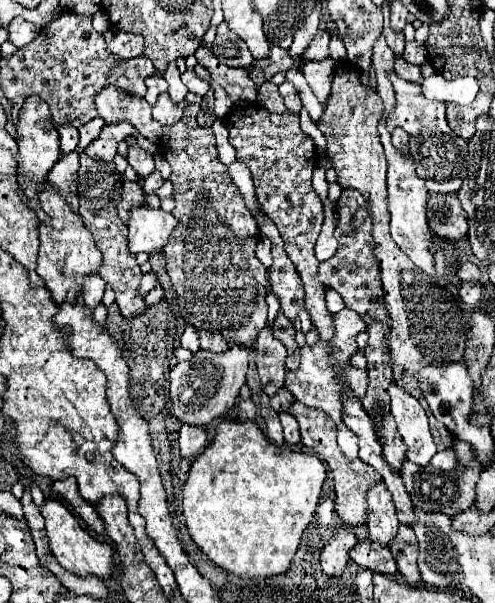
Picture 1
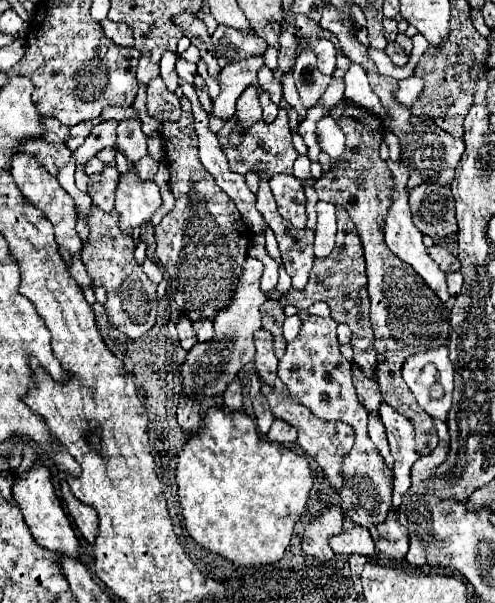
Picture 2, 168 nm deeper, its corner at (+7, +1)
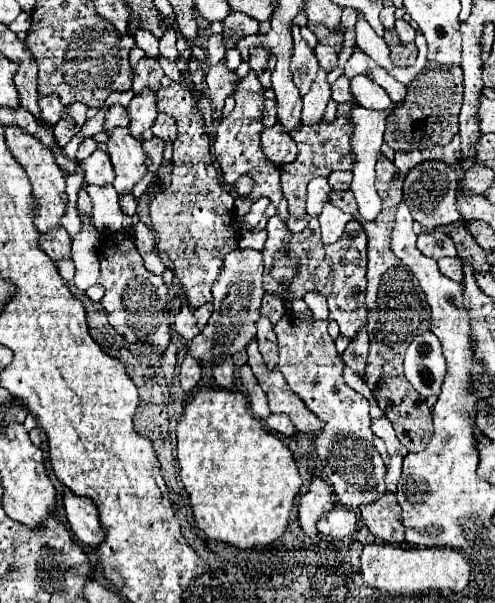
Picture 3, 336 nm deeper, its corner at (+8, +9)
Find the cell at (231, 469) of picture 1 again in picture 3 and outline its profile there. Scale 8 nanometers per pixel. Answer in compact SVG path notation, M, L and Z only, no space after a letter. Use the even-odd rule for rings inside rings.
M199 388L193 400L185 406L183 418L177 424L177 450L181 464L181 480L189 492L191 508L197 526L207 538L231 542L235 548L255 548L273 544L287 528L289 510L301 488L301 476L289 448L249 412L247 398L239 390Z

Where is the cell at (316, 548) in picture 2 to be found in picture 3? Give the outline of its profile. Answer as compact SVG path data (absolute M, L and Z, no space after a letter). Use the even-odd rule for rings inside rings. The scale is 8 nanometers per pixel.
M313 476L309 492L299 500L299 524L308 536L313 537L317 534L317 528L315 528L317 520L333 506L335 504L333 504L331 486L325 484L321 478Z

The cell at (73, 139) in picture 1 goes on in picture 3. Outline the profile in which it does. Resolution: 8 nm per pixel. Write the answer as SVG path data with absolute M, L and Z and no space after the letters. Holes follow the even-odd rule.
M47 94L47 96L39 98L39 108L41 108L43 118L53 126L61 118L61 108L65 108L65 106L61 106L57 94Z

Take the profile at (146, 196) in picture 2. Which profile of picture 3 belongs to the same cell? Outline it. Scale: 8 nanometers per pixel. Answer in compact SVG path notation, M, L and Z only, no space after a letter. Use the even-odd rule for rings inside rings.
M111 128L107 130L107 136L107 154L111 156L117 174L113 186L121 194L123 190L131 190L147 172L147 154L141 148L141 140L133 138L129 128Z

